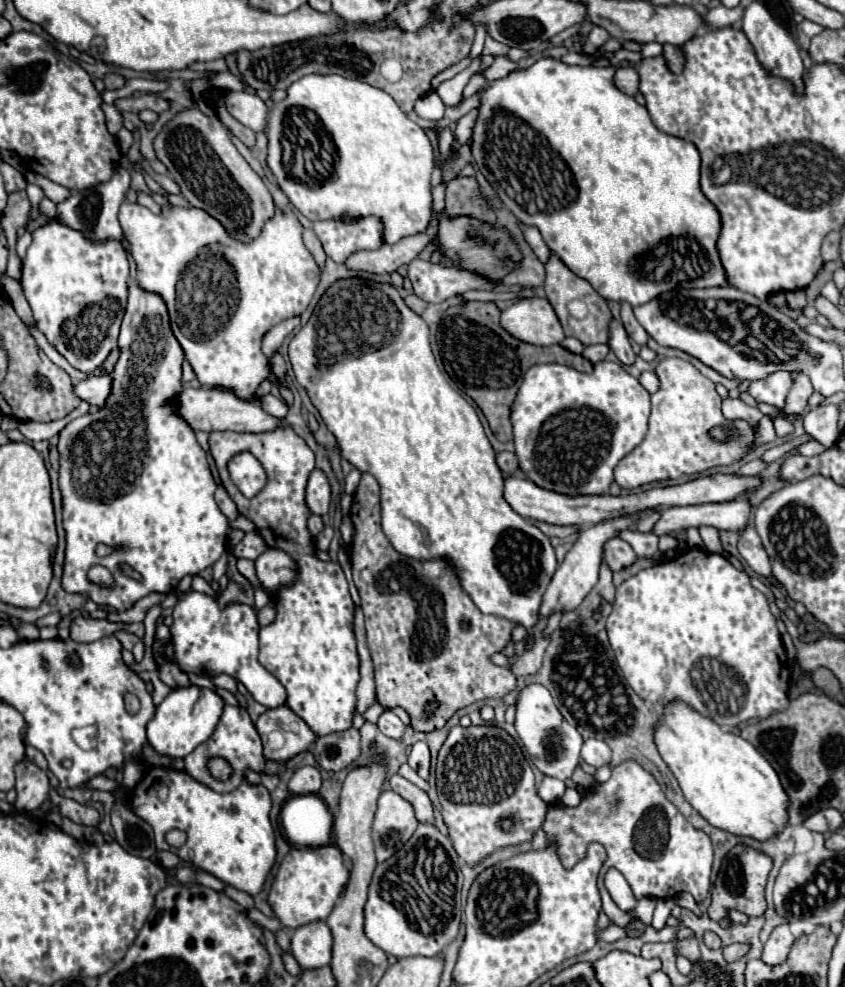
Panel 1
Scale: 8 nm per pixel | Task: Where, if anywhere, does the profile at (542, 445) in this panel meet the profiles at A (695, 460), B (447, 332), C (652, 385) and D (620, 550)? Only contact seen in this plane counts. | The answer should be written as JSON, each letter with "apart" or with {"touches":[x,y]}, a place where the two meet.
{"A":{"touches":[640,443]},"B":{"touches":[522,379]},"C":{"touches":[643,386]},"D":"apart"}

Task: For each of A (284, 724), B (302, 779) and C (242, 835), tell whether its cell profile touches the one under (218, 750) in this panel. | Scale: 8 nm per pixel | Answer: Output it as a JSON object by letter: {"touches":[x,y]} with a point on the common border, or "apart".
{"A":{"touches":[261,740]},"B":"apart","C":{"touches":[208,786]}}

